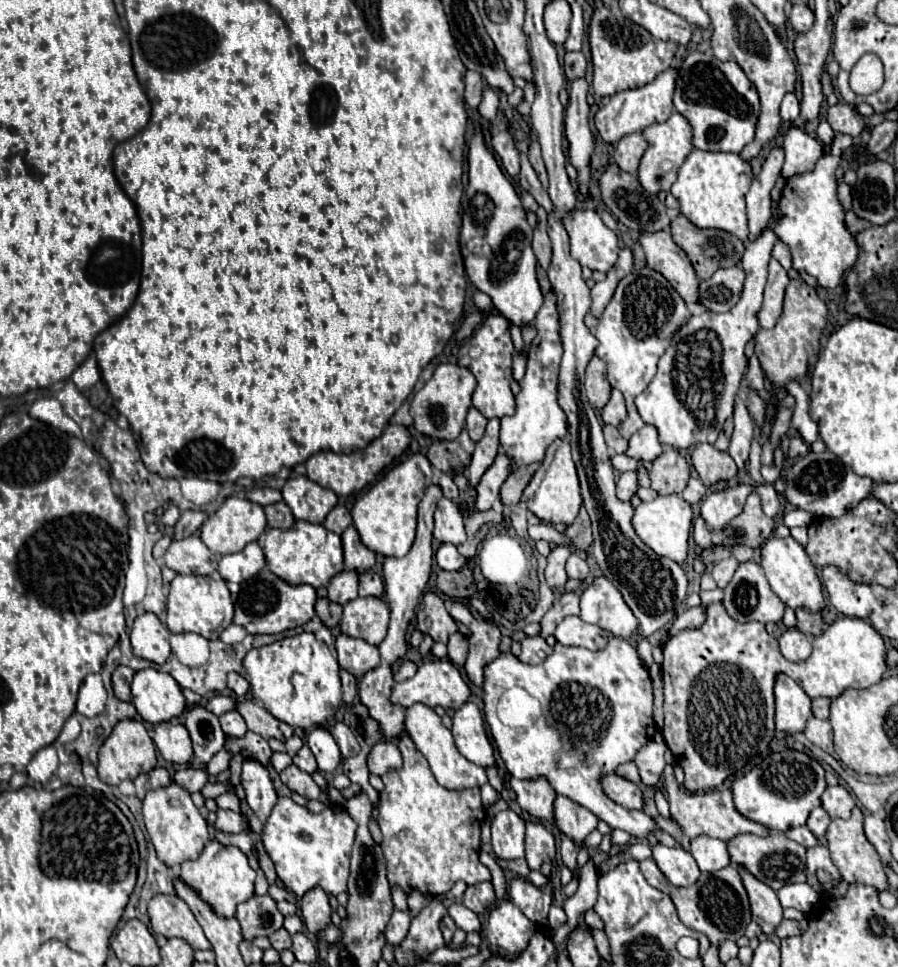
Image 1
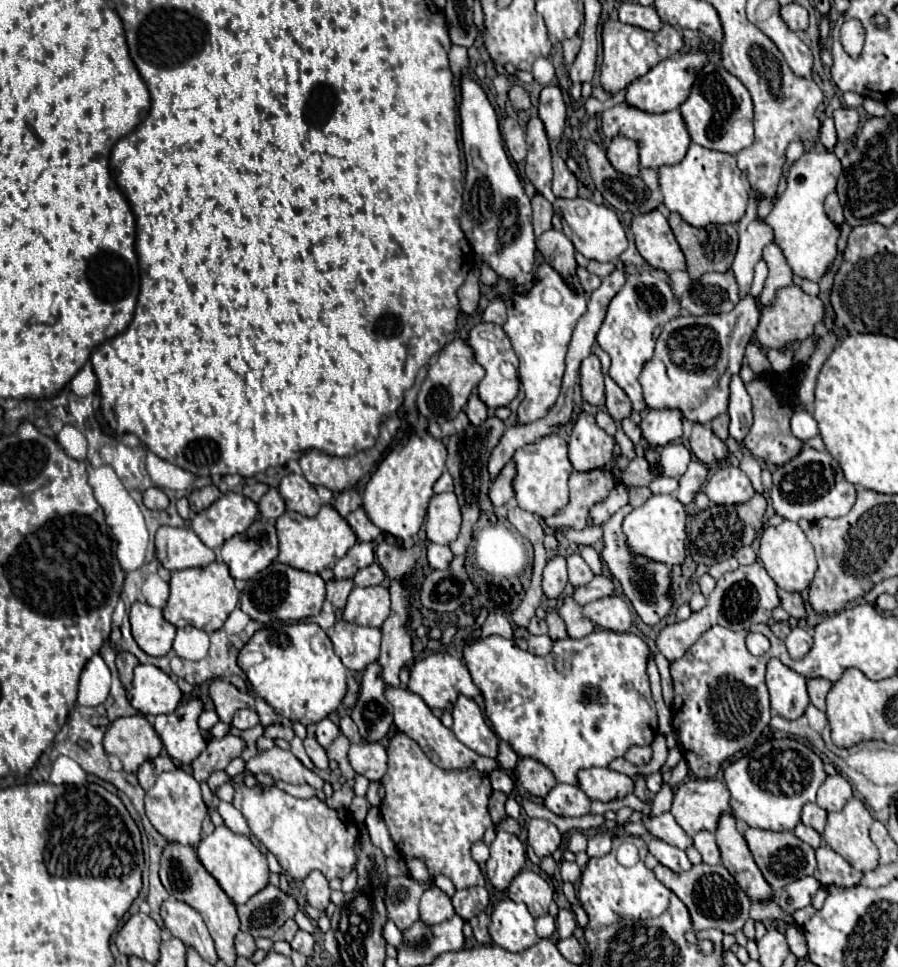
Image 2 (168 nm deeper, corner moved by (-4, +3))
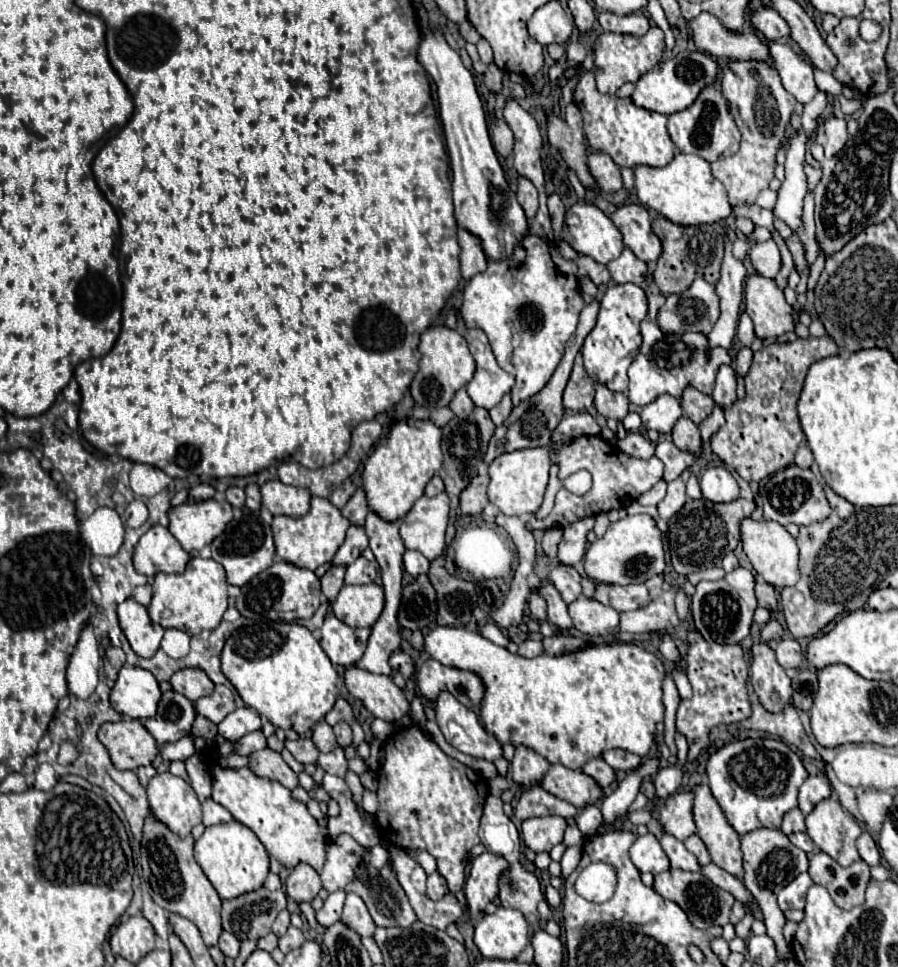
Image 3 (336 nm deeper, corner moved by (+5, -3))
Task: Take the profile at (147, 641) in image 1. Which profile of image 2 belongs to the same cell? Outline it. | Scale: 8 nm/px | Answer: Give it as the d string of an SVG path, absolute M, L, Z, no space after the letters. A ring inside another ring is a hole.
M135 602L129 612L131 632L137 644L149 656L165 656L171 650L175 638L175 626L163 618L161 608Z

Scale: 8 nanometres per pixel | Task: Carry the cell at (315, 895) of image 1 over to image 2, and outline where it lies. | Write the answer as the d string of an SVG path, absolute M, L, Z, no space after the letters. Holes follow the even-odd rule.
M311 872L305 880L303 880L303 886L301 886L301 892L305 896L305 900L317 908L317 910L327 910L327 906L331 904L331 888L329 888L329 882L325 880L325 876L321 872Z

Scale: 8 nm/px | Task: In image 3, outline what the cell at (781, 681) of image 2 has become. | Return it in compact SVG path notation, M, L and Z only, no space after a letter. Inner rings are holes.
M754 642L750 662L750 680L762 706L770 712L780 712L792 696L792 686L786 670L778 664L774 650L766 642Z

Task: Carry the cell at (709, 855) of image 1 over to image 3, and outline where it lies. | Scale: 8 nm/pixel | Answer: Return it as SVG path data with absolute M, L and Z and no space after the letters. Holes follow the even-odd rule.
M692 834L690 838L686 838L684 840L684 846L698 858L698 862L704 866L704 864L710 864L710 854L708 854L708 850L706 850L706 846L704 846L704 842L700 840L700 836L696 836L696 834Z

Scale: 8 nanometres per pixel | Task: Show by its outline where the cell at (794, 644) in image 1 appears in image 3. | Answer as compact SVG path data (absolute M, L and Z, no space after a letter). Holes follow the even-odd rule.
M790 638L790 640L780 640L776 644L776 658L778 658L778 664L782 668L800 668L804 656L802 656L802 648L800 644Z

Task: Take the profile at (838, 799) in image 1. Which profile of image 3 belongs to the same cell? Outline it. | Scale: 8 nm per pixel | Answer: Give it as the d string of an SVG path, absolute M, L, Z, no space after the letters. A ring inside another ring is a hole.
M808 776L798 792L798 808L802 810L802 814L810 814L812 808L818 802L830 798L830 794L832 788L824 776Z

